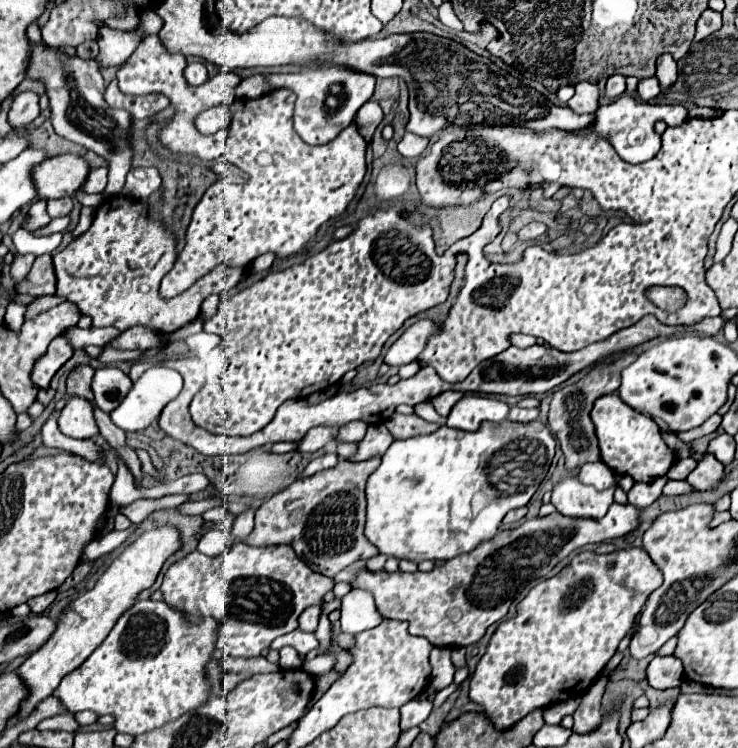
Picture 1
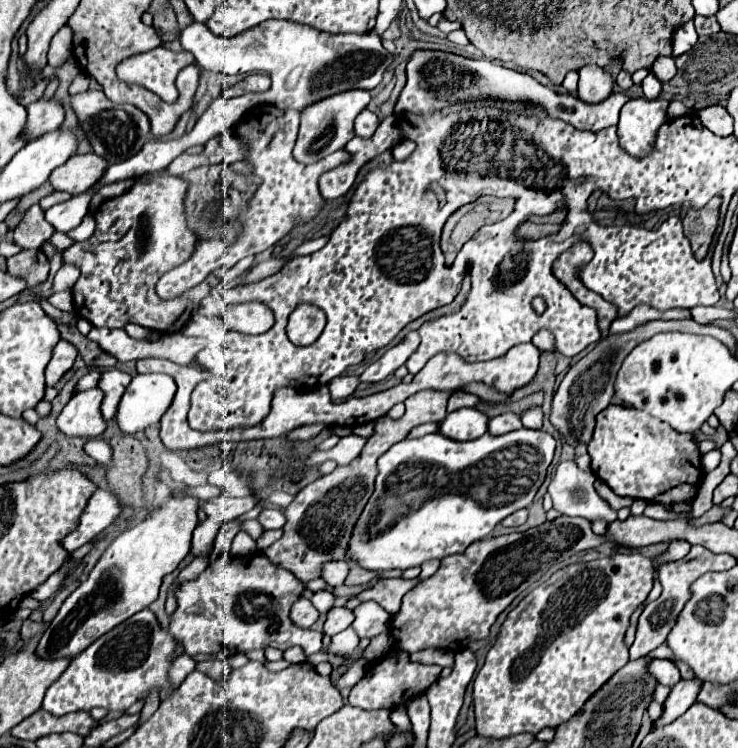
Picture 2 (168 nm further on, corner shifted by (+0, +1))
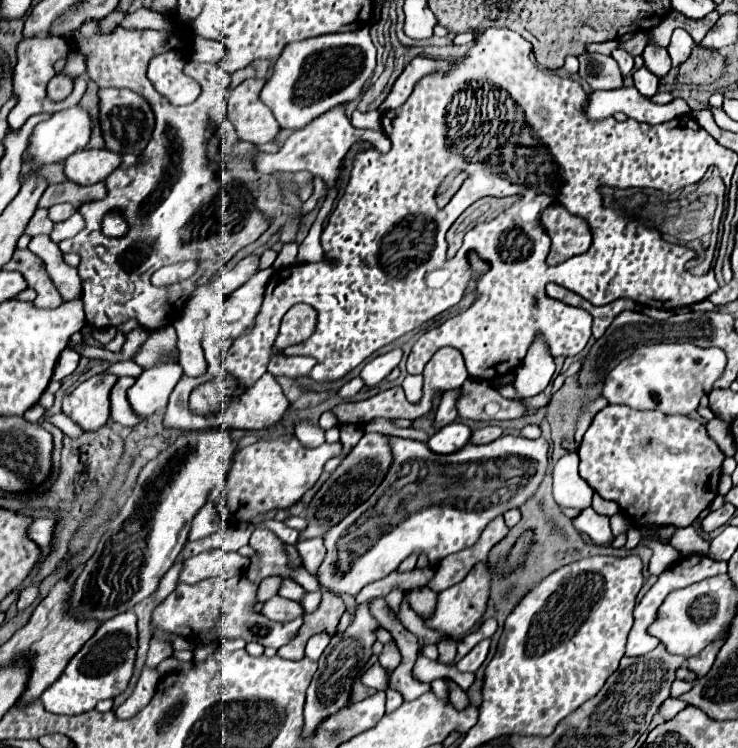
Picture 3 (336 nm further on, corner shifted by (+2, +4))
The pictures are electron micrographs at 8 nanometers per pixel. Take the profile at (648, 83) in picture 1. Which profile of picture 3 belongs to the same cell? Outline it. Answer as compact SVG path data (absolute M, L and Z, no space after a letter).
M640 68L634 72L634 88L646 96L646 98L652 98L656 92L658 92L658 76L654 76L650 70L646 68Z

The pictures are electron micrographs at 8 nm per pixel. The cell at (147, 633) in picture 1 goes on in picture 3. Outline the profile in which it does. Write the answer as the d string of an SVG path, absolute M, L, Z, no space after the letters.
M124 612L100 624L96 634L68 662L62 676L40 696L44 708L52 714L76 716L92 710L100 700L122 694L130 682L136 658L136 614Z

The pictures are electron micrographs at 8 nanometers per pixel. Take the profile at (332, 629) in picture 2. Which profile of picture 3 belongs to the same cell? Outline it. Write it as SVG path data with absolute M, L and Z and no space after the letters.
M316 634L316 636L312 636L308 640L308 644L306 644L306 656L318 660L320 654L324 652L324 648L328 646L328 642L330 642L330 636L328 634Z

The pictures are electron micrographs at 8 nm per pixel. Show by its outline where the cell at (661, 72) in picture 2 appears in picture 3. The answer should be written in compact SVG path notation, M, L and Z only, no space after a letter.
M650 40L650 44L642 52L642 58L644 58L644 66L650 72L654 72L658 78L668 74L668 70L670 70L670 56L668 56L666 48L662 48L662 46L658 46L658 44L654 44Z

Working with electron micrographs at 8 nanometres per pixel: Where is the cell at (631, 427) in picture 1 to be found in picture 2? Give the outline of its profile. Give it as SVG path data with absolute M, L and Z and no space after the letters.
M608 405L596 417L594 437L588 445L592 471L618 495L646 499L686 511L700 483L700 451L692 433L676 433L670 425L626 405Z

